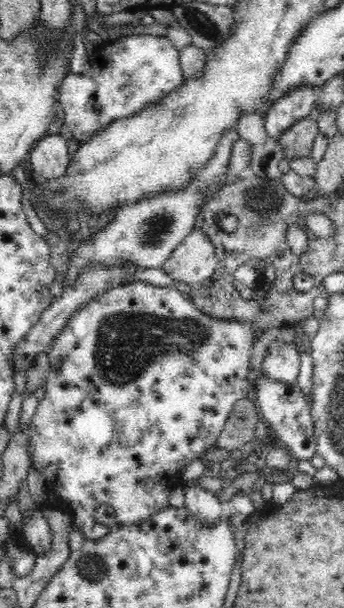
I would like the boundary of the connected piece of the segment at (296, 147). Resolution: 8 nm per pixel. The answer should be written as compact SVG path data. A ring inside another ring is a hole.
M312 115L292 124L279 138L285 158L311 157L314 140L319 132L319 125Z

